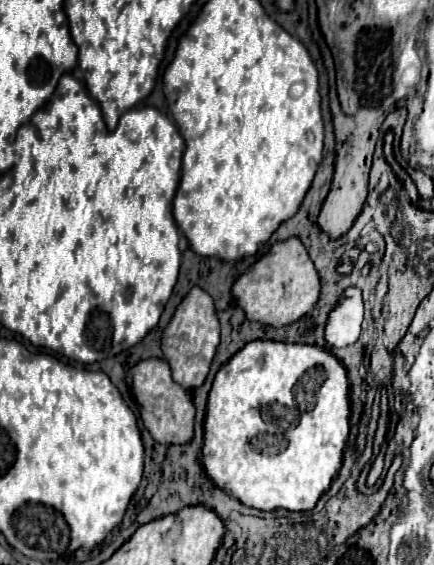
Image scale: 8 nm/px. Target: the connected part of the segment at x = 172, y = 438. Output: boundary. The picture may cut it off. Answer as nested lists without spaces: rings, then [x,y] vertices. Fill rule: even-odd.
[[[147,359],[137,363],[129,371],[131,389],[139,403],[139,413],[143,425],[149,429],[151,437],[161,445],[185,445],[195,433],[195,405],[189,393],[171,379],[171,369],[163,359]]]

